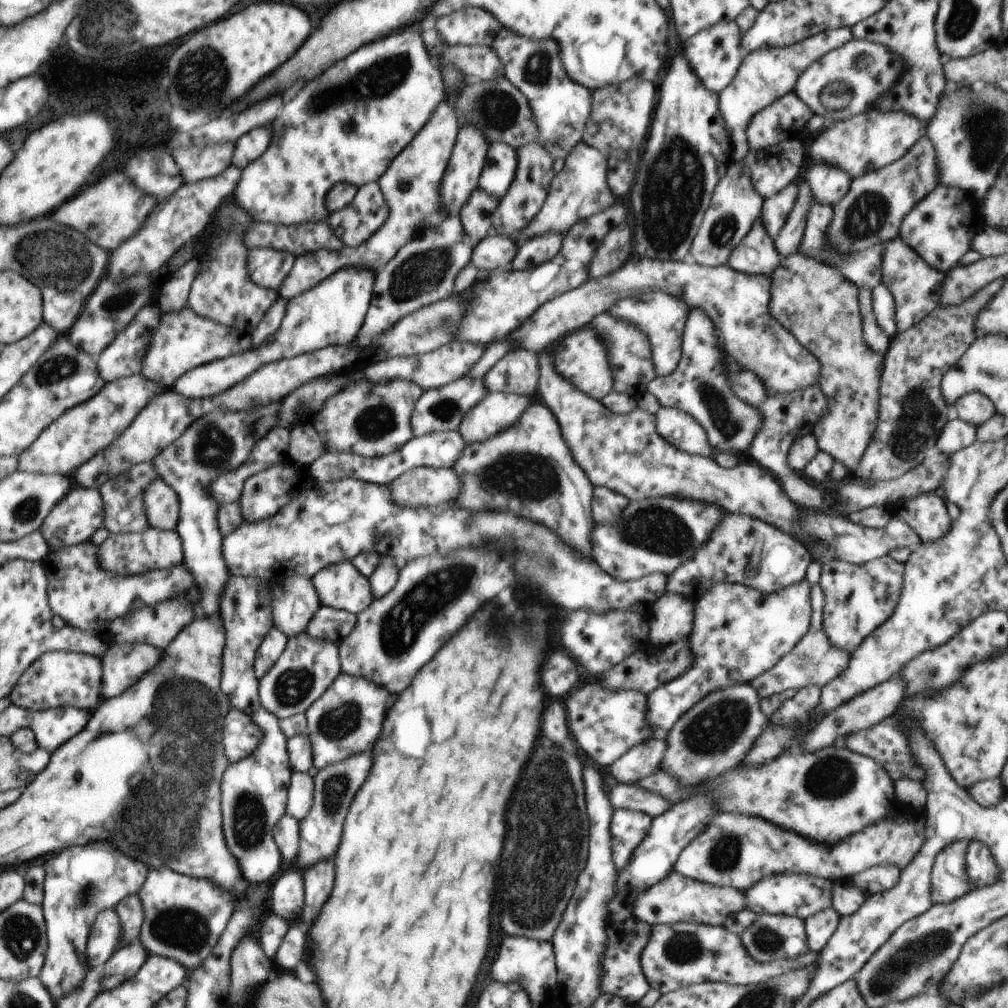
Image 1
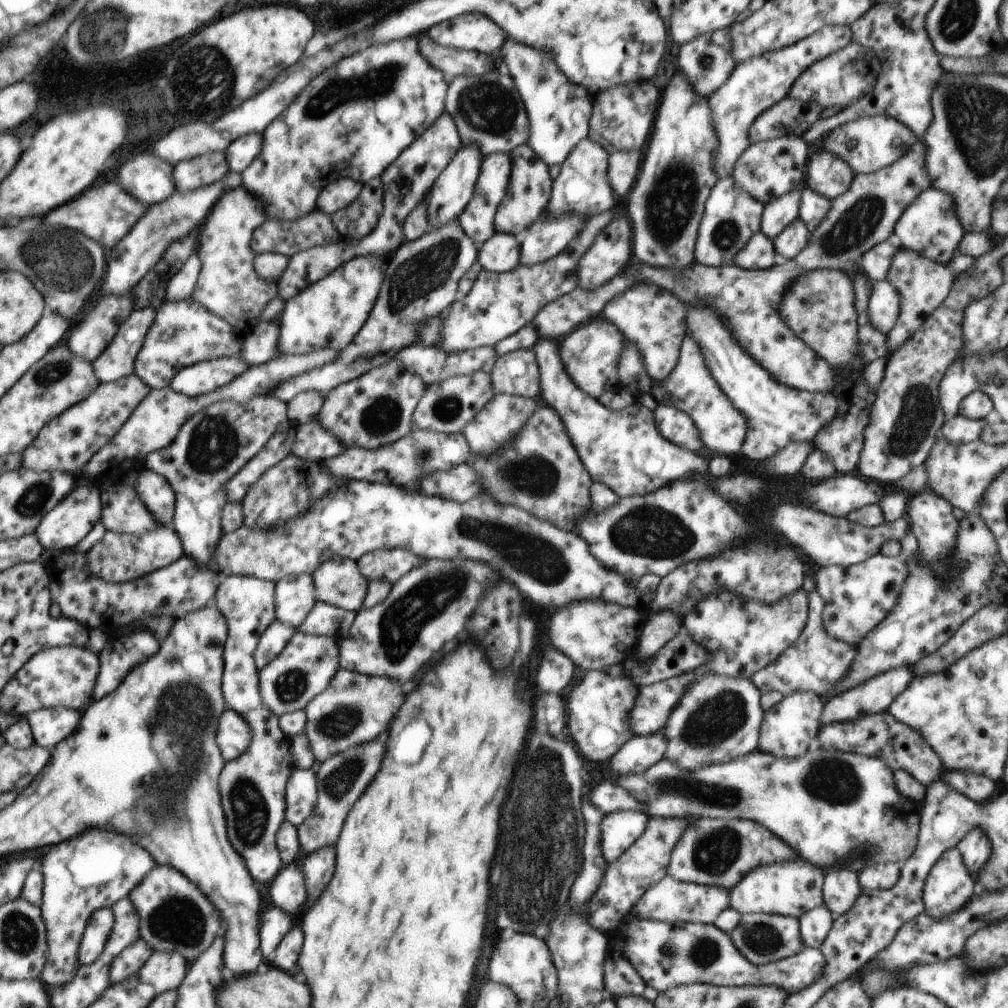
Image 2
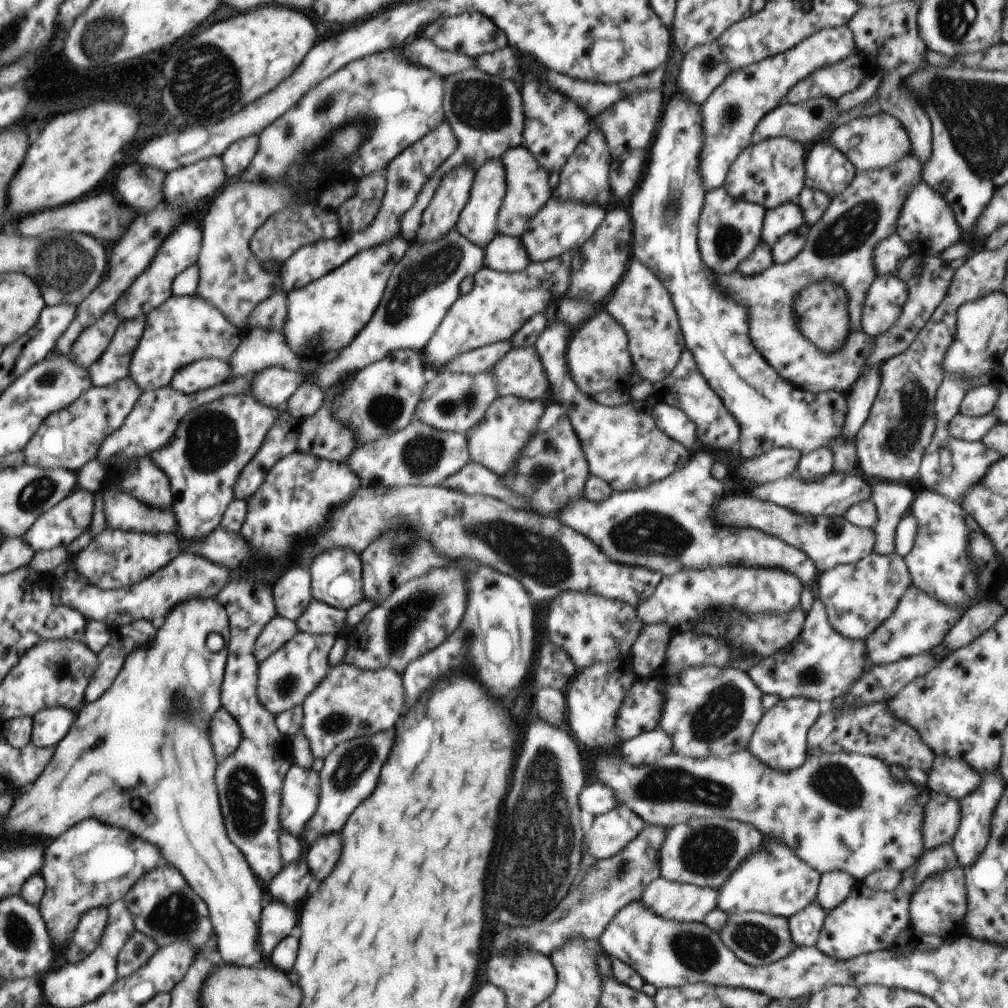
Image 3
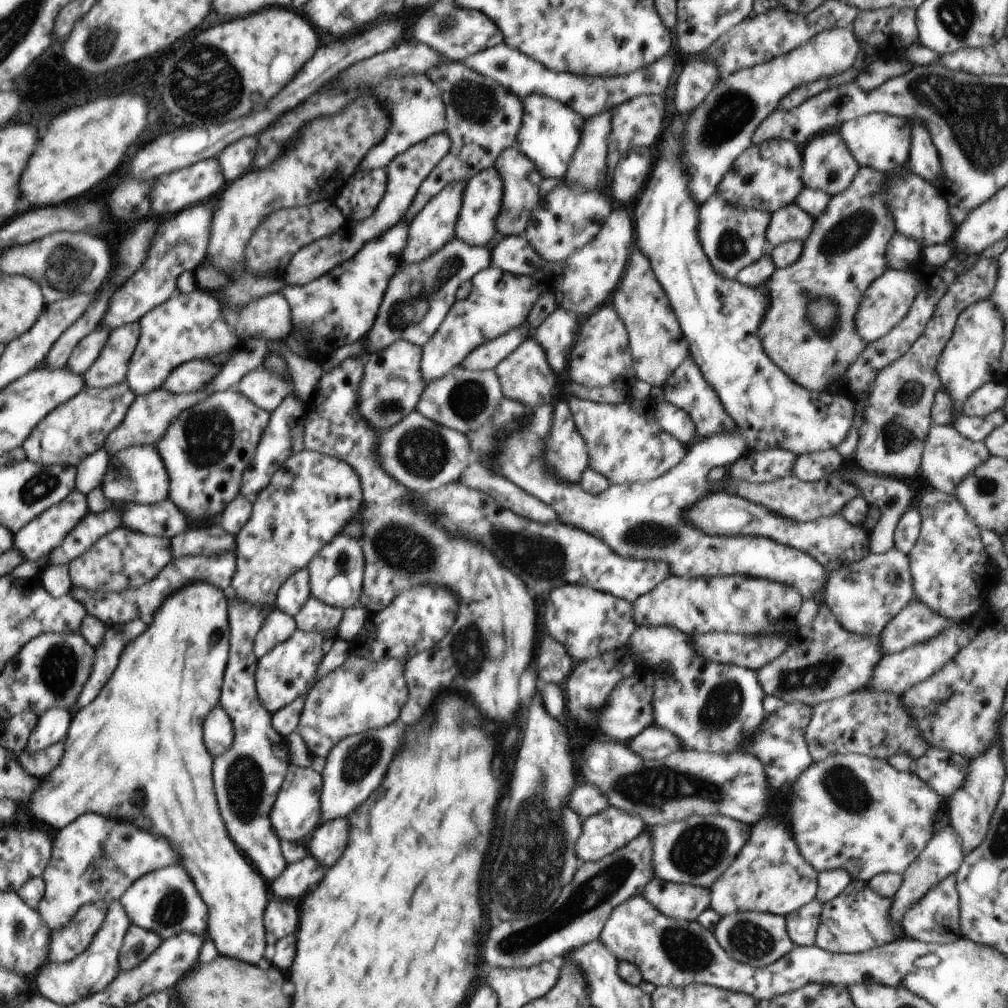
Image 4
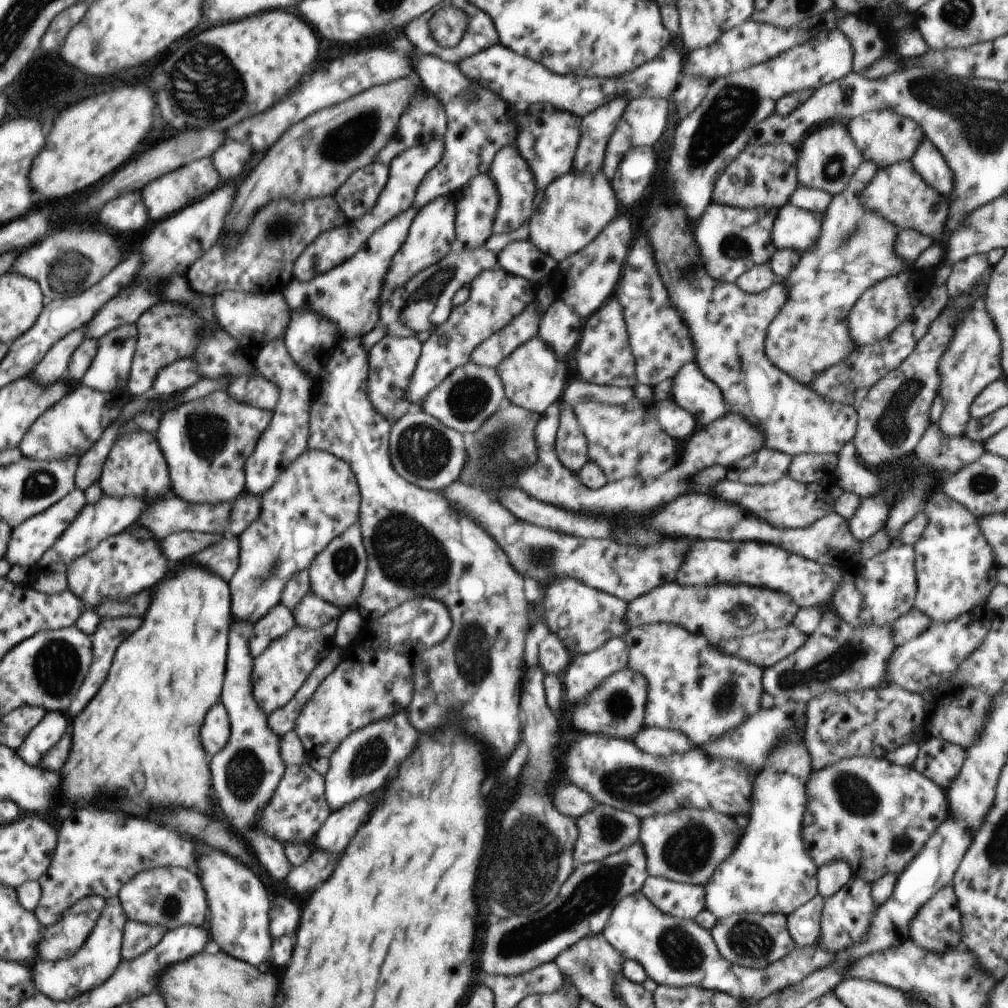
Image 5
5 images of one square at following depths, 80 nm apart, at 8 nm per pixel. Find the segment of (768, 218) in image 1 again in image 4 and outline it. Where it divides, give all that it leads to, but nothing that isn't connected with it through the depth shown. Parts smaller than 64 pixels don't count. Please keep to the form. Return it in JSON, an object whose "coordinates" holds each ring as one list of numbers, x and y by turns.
{"coordinates":[[795,202,771,213,766,229,766,240,771,248,789,240,805,241,815,218,804,212]]}

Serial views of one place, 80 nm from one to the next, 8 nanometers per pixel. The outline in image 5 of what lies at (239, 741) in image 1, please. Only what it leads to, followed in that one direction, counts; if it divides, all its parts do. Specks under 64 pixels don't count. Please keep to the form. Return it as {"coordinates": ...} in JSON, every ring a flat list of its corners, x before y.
{"coordinates":[[216,703,206,714,204,726,200,730,202,746,205,748,208,758,213,757,226,746,230,733,231,726,227,710,222,703]]}

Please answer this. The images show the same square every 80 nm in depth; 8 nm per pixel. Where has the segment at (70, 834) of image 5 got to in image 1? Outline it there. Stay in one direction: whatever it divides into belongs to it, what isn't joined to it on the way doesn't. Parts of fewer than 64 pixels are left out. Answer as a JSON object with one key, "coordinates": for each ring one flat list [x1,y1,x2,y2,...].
{"coordinates":[[96,842,73,846,48,856,44,861,43,915,48,946,39,979,53,996,54,1003,81,988,90,970,87,942,98,913,115,906,126,897,138,895,148,876,148,868,110,843]]}

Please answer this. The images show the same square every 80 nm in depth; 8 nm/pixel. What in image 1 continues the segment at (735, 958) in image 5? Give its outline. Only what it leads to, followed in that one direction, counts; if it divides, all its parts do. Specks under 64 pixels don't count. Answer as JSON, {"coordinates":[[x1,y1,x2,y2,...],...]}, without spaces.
{"coordinates":[[758,915,740,935,742,944,761,963,795,959,810,952,804,921,790,915]]}

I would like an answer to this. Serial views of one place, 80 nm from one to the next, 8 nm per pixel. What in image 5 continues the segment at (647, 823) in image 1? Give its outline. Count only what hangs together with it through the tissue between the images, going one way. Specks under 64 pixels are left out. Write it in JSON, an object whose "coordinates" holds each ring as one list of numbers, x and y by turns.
{"coordinates":[[596,804,596,806,576,819,579,830,573,858,576,864,586,864,602,860,611,854,632,846,639,840,641,819,631,812,620,810,610,805]]}

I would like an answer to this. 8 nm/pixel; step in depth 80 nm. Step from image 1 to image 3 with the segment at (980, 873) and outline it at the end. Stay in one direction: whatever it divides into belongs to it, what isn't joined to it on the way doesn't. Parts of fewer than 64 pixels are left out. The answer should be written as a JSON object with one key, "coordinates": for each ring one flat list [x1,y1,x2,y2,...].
{"coordinates":[[1000,772,989,773,988,775,985,773,980,774,983,776,983,781,979,788,959,800,961,804,961,821,951,842,951,847,956,853,957,862,964,868,972,866,988,844,992,813,1006,786]]}

